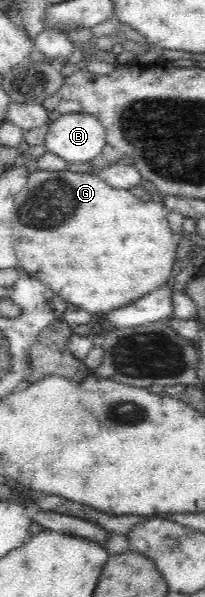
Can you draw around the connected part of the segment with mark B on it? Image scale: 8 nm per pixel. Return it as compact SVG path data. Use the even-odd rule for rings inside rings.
M69 113L49 125L44 145L68 165L83 165L97 158L108 144L106 130L99 119L93 115Z

